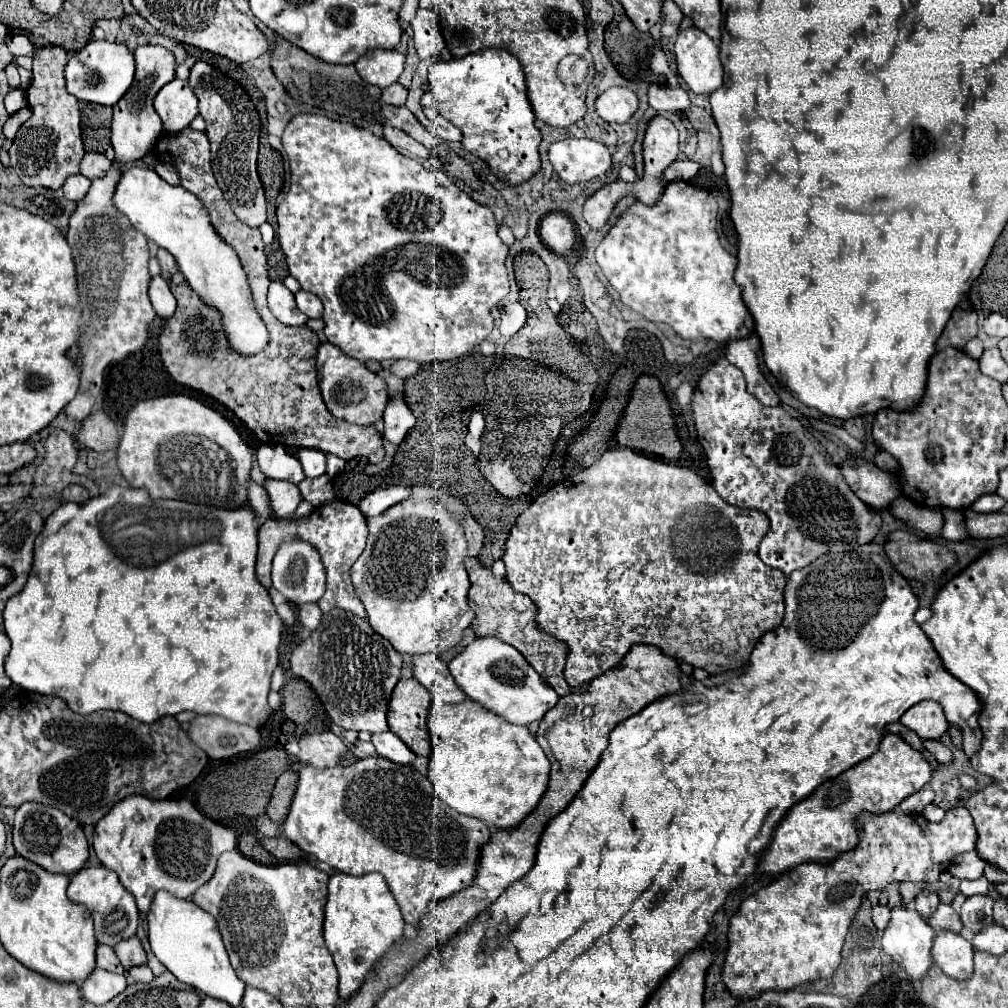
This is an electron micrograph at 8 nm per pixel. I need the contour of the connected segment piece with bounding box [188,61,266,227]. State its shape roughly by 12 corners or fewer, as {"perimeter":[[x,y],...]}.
{"perimeter":[[204,61],[200,101],[214,177],[238,219],[266,221],[258,111]]}

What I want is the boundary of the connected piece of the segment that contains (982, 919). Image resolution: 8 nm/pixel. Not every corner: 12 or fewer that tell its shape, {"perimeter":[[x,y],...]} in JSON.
{"perimeter":[[968,897],[960,911],[964,927],[978,933],[992,925],[994,899]]}

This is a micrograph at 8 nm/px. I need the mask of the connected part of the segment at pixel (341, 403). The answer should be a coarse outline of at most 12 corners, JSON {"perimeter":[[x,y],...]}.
{"perimeter":[[332,343],[318,347],[320,391],[334,417],[374,425],[388,387]]}

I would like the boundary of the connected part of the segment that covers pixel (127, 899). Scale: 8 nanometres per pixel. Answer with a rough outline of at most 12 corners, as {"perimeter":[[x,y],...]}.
{"perimeter":[[106,867],[70,877],[68,897],[88,907],[96,939],[136,933],[134,897]]}

